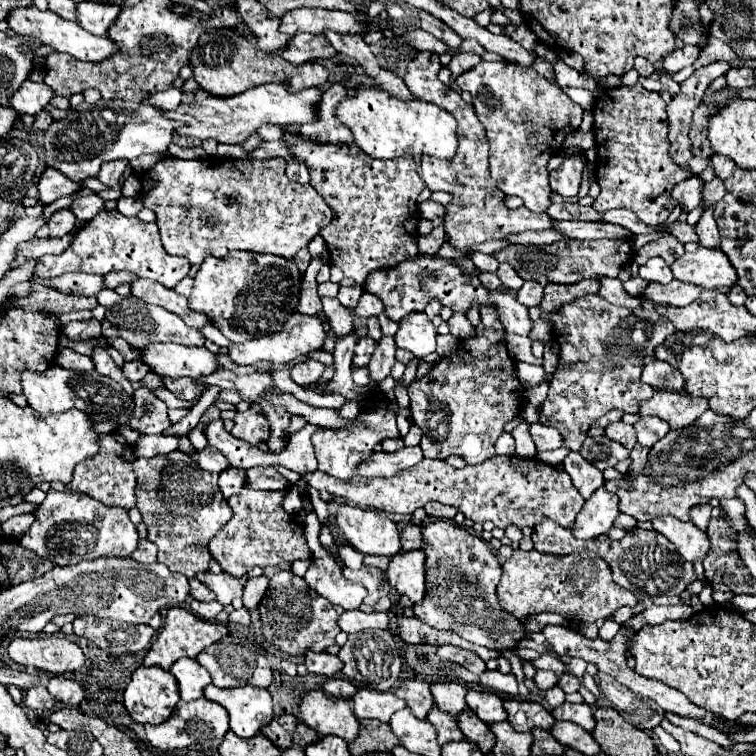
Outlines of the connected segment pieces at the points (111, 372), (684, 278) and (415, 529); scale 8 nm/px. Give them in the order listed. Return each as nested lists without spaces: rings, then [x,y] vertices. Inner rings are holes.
[[[97,348],[95,352],[93,352],[93,356],[91,356],[93,360],[95,360],[95,370],[99,372],[99,374],[103,374],[103,376],[109,376],[109,378],[113,378],[115,382],[119,382],[121,386],[123,386],[123,390],[131,396],[133,394],[133,388],[131,388],[131,382],[121,374],[121,368],[113,362],[113,358],[107,354],[107,350],[101,350],[101,348]]]
[[[703,248],[685,252],[671,264],[673,276],[681,282],[689,282],[703,288],[731,288],[737,280],[737,272],[721,248]]]
[[[407,522],[401,526],[401,546],[403,550],[417,550],[421,548],[421,526]]]

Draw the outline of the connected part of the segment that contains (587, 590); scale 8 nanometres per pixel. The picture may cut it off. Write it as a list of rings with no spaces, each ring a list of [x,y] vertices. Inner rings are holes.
[[[513,550],[511,558],[503,564],[503,576],[497,586],[499,604],[517,620],[537,612],[557,612],[571,622],[595,622],[609,618],[621,606],[635,606],[637,600],[631,592],[617,586],[611,578],[609,564],[595,552],[577,552],[569,556],[541,554],[537,550]]]

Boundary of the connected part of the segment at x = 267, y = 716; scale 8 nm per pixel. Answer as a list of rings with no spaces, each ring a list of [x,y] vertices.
[[[209,684],[205,688],[205,698],[219,702],[229,712],[231,730],[239,738],[255,736],[273,718],[271,694],[259,686],[217,688]]]

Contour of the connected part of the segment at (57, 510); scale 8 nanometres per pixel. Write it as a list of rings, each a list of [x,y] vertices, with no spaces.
[[[67,488],[65,492],[47,492],[47,498],[35,510],[35,522],[19,542],[55,566],[67,566],[99,556],[127,558],[137,550],[139,534],[123,508],[107,508],[95,498]]]

